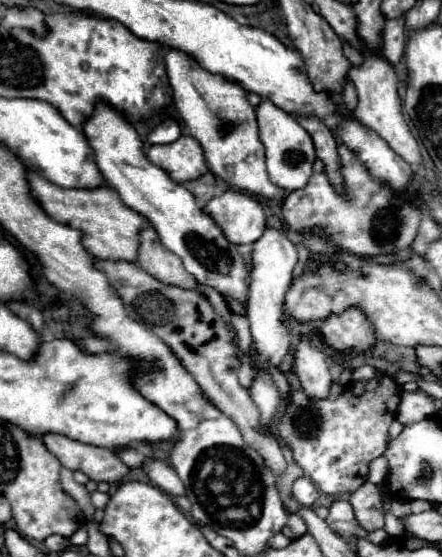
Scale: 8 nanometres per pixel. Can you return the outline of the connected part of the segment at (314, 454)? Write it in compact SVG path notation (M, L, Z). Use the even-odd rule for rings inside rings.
M379 371L365 383L351 383L339 399L309 399L303 391L293 391L287 411L281 415L279 439L293 449L295 461L305 475L325 493L353 493L367 479L369 463L387 449L387 429L397 415L399 385L391 375Z

